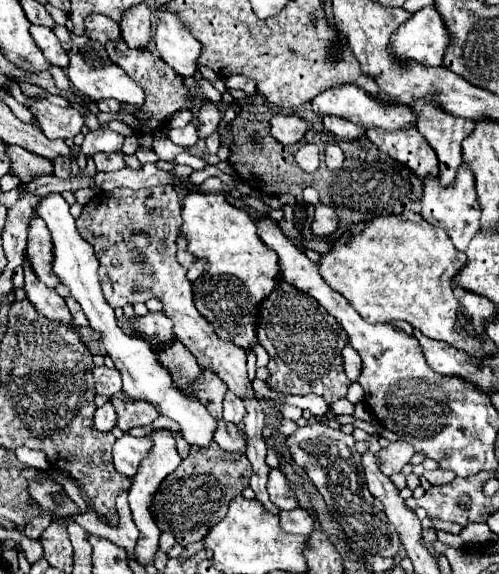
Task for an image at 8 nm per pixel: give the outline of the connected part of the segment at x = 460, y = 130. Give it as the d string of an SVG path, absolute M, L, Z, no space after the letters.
M420 99L412 103L412 107L424 117L422 123L418 123L418 131L434 149L440 161L440 183L448 187L460 167L460 143L474 131L476 123L446 115L430 101Z

